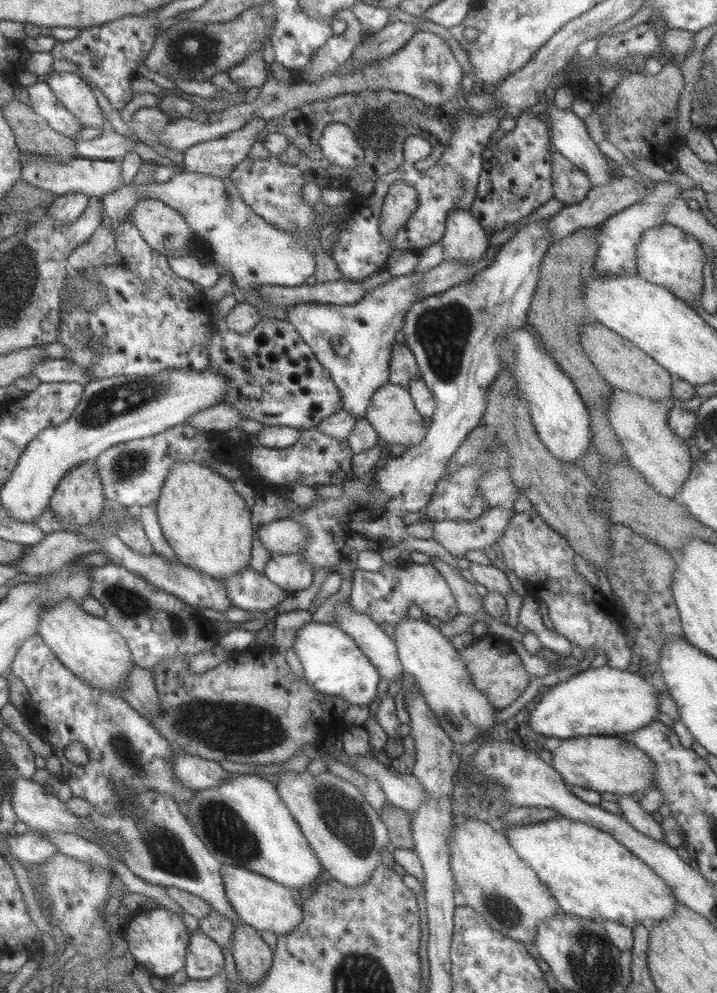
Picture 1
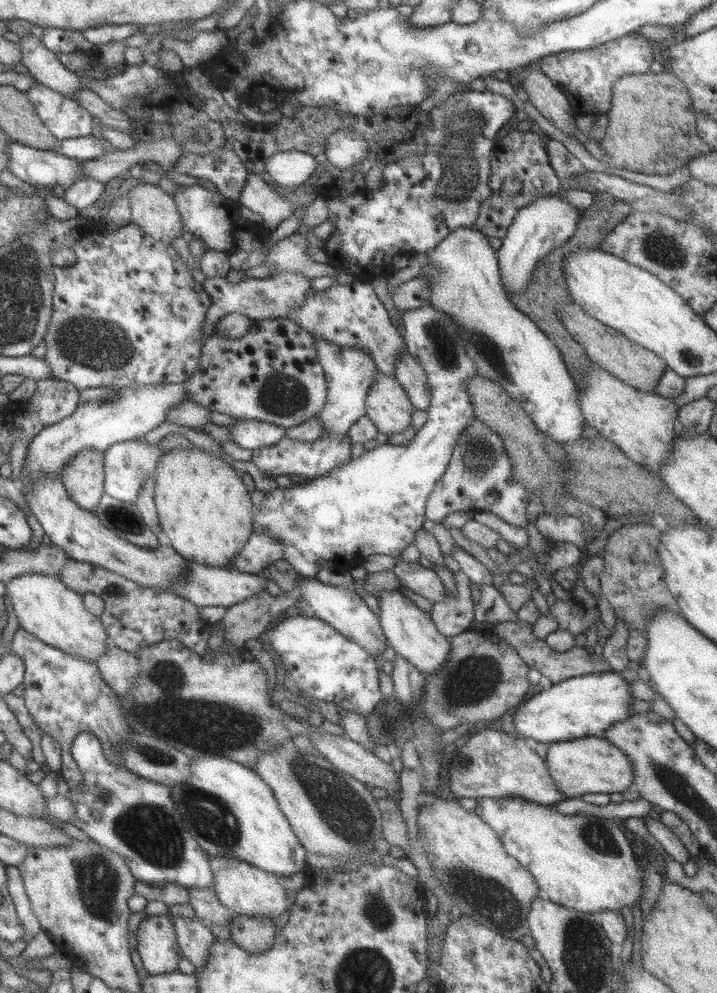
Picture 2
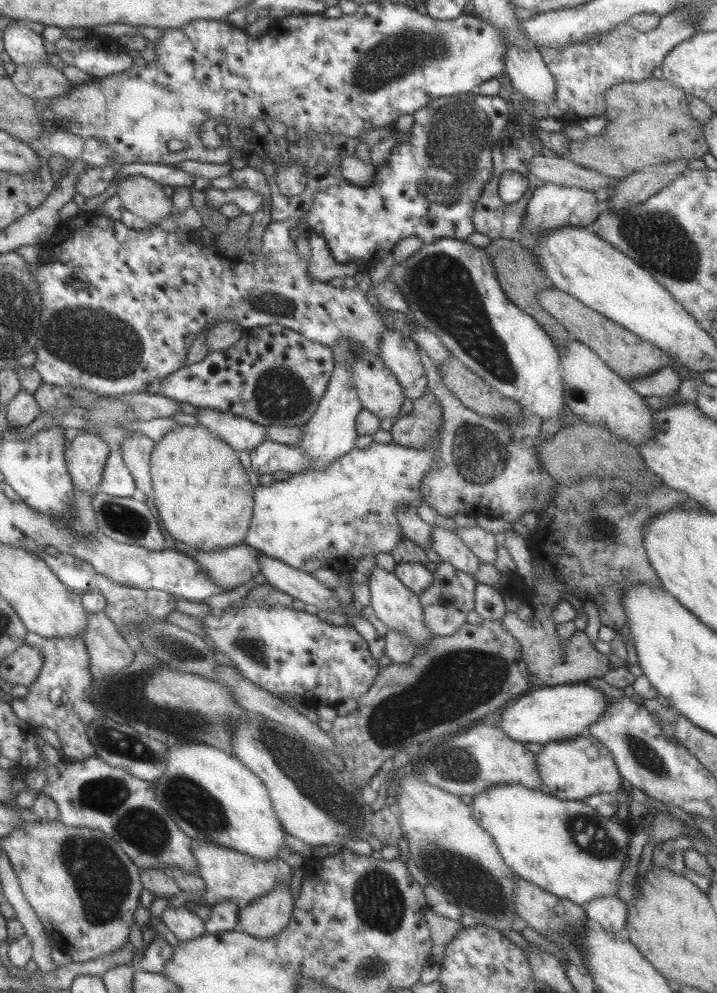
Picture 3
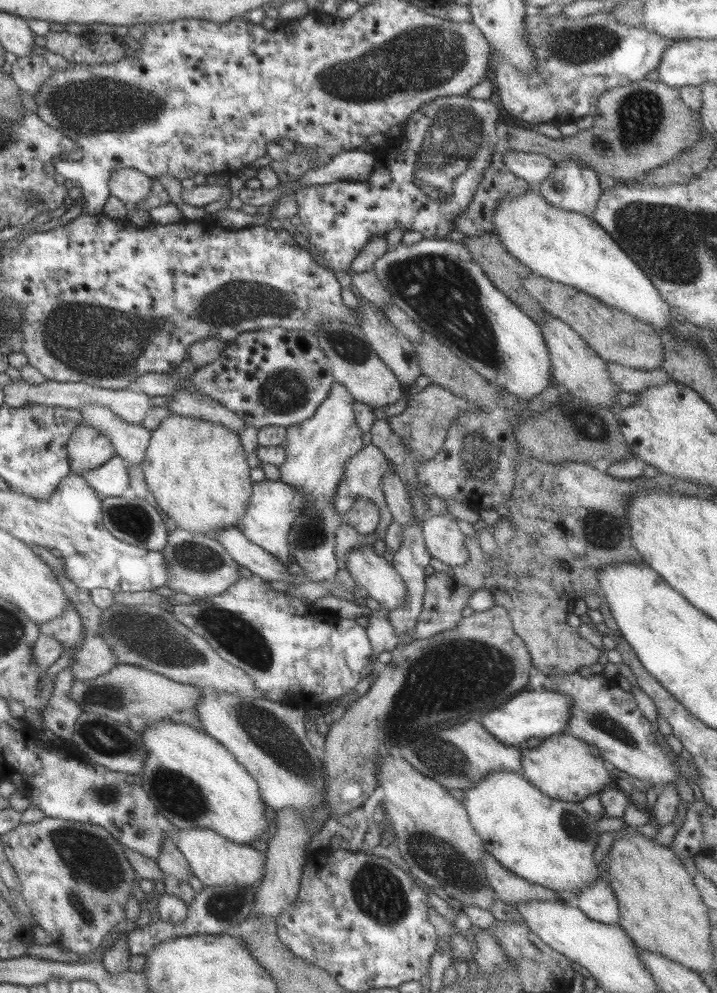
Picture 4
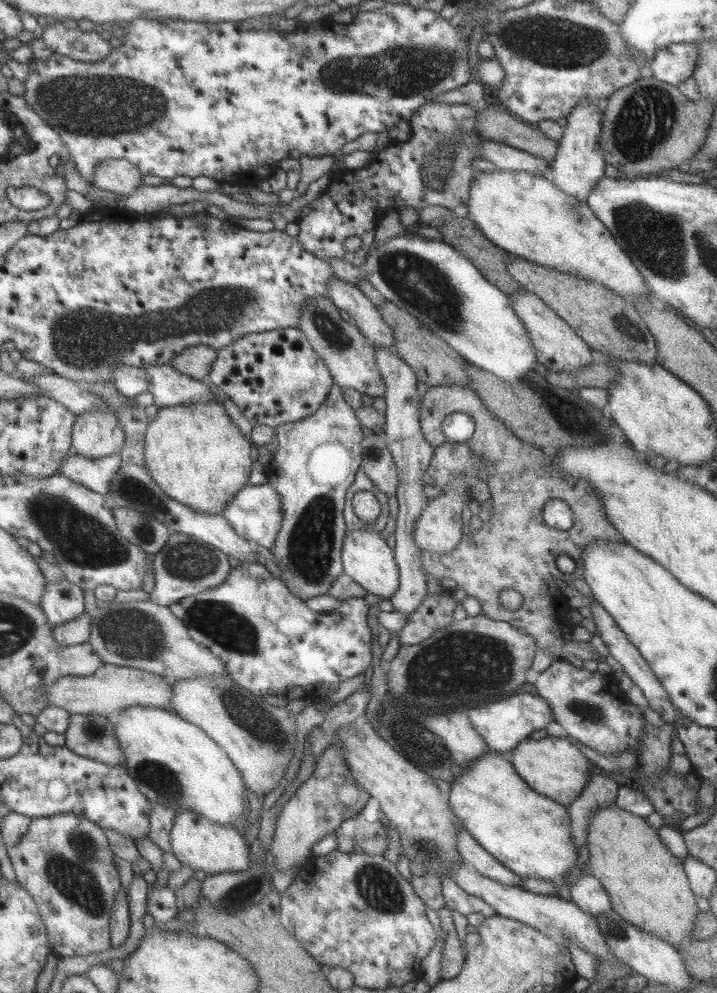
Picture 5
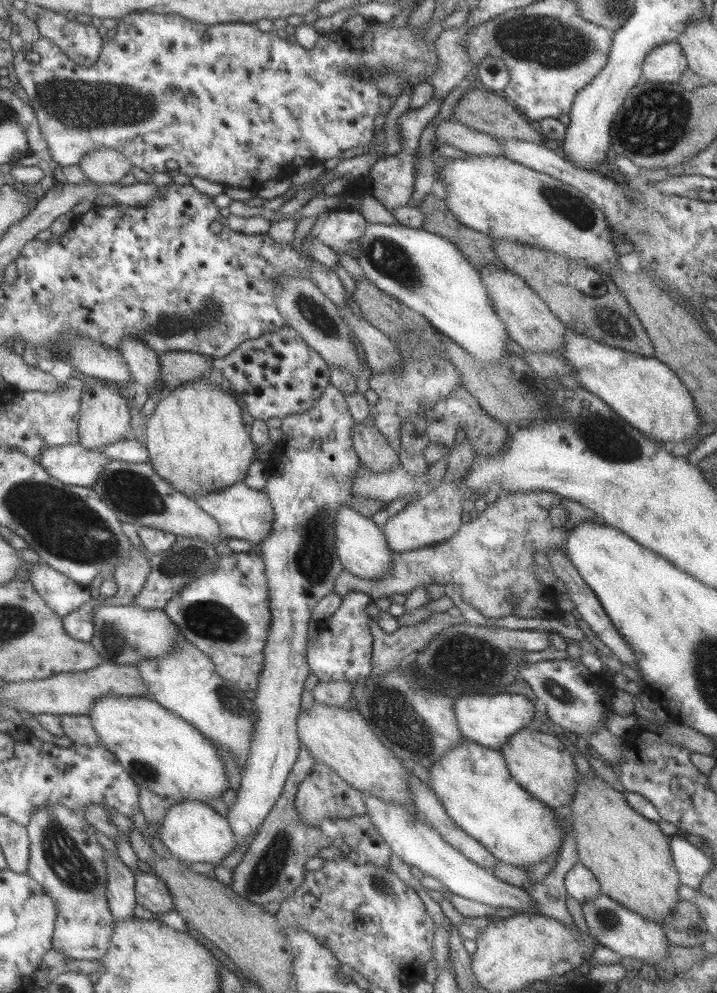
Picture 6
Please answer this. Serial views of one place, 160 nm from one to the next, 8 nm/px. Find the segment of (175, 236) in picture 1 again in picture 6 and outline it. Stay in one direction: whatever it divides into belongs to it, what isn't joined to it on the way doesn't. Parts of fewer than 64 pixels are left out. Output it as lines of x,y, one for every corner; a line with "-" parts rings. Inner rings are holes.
96,148
85,154
78,164
94,184
115,184
131,170
132,164
112,148

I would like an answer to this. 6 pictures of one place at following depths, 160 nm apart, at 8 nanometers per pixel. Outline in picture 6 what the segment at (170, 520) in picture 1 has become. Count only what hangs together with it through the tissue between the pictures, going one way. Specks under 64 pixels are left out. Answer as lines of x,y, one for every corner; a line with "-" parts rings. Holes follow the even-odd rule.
204,377
185,382
157,400
154,412
146,418
144,445
152,469
177,492
192,498
194,494
227,488
246,475
249,465
257,456
257,443
250,439
250,434
245,430
236,397
230,390
210,384

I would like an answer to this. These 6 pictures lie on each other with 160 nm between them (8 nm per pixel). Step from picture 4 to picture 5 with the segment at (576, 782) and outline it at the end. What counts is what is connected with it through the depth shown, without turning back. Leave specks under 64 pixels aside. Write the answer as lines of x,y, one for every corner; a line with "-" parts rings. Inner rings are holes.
529,738
511,750
511,766
531,790
557,804
568,806
583,791
590,779
591,762
585,758
568,738

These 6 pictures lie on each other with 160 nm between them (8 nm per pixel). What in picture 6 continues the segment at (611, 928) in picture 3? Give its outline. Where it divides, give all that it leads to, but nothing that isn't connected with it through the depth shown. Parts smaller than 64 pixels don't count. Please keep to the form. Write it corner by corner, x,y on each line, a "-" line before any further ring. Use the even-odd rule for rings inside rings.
580,863
567,871
564,887
566,888
566,894
569,894
580,904
595,900
601,893
597,879

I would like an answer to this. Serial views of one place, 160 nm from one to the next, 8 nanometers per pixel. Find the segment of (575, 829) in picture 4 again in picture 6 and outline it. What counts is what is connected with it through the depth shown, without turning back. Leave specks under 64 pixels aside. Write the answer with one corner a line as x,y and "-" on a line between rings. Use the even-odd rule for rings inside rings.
465,739
447,753
443,753
443,757
427,769
427,774
431,782
429,788
441,802
447,816
465,834
484,846
497,861
523,868
555,857
562,845
562,828
556,819
556,810
535,800
518,786
515,779
507,772
505,760
499,751
484,748

